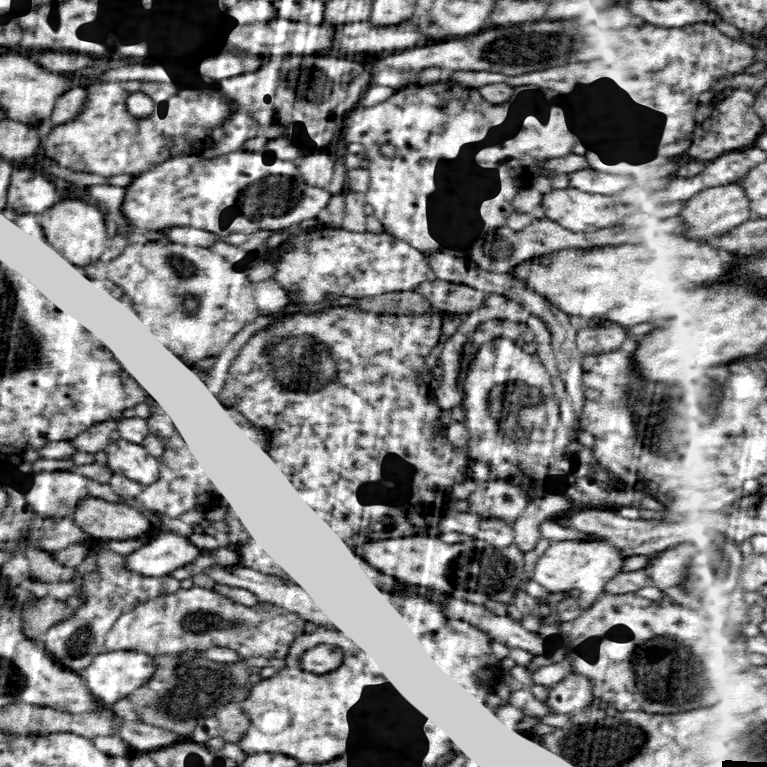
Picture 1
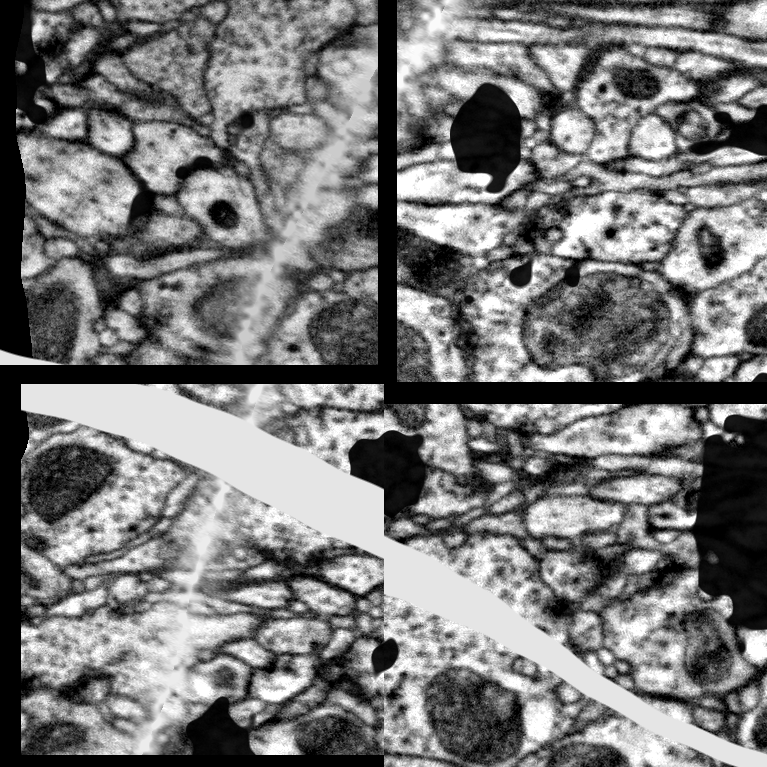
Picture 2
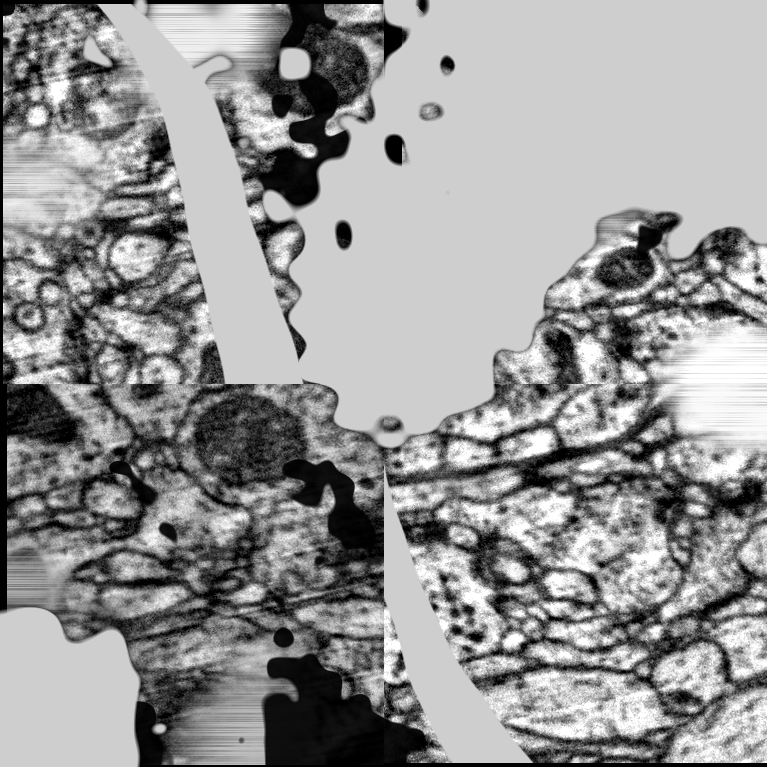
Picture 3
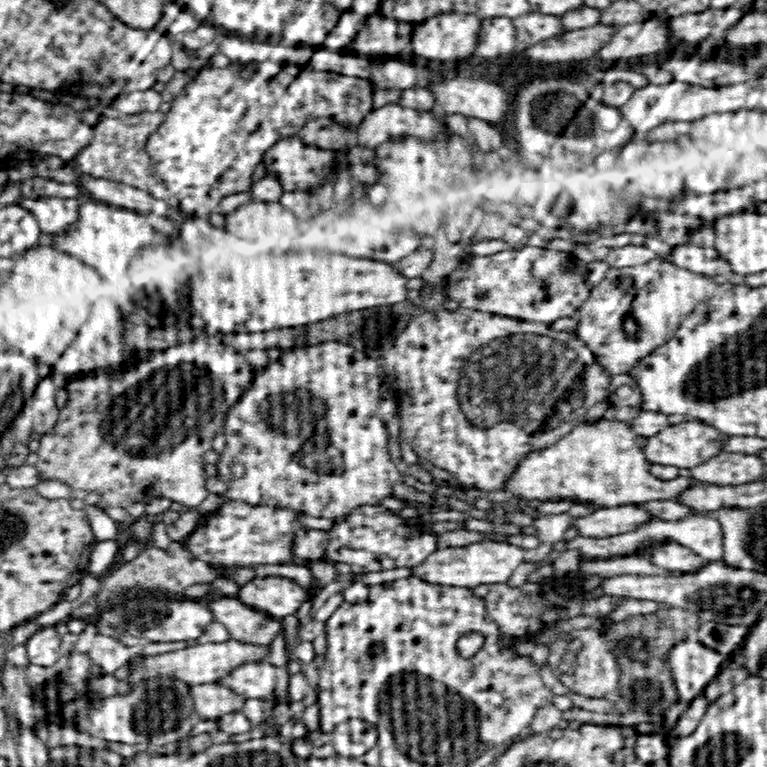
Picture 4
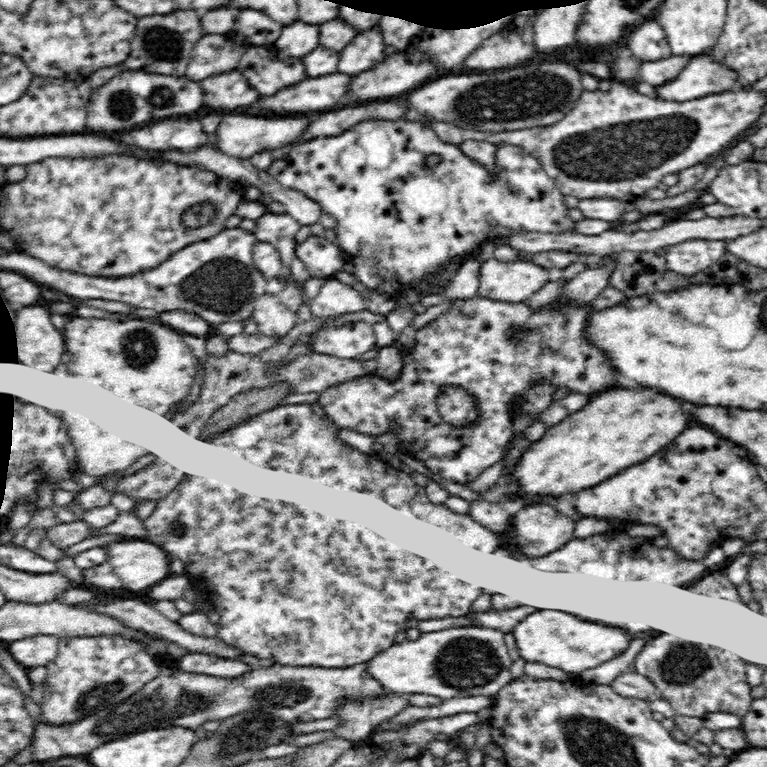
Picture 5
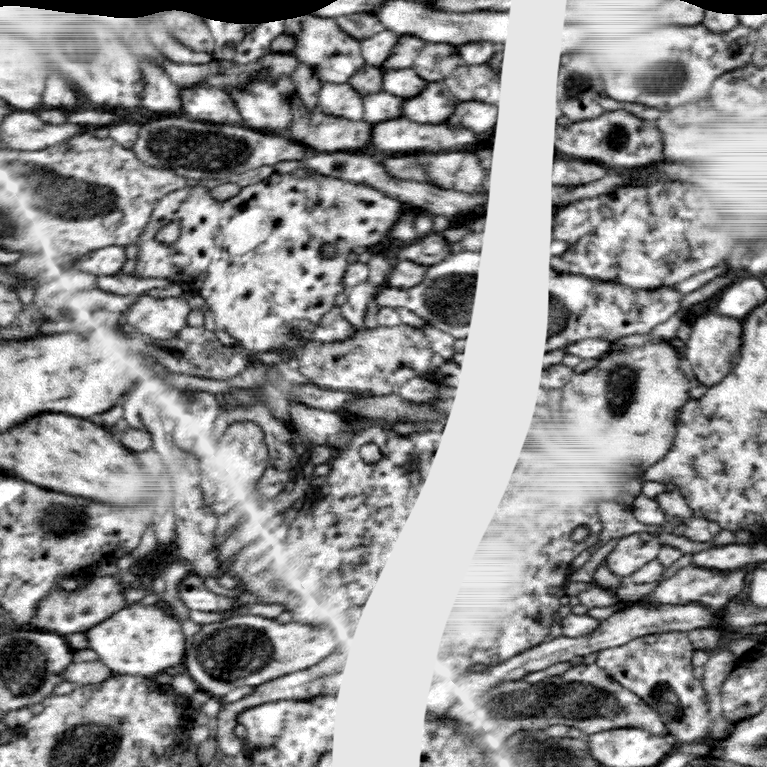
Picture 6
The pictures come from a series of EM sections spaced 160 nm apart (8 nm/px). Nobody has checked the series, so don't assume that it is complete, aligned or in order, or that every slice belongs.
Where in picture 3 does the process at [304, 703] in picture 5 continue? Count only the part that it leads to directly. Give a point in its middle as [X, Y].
[233, 645]

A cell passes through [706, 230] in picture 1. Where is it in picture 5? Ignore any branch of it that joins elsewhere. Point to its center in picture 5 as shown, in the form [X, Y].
[690, 257]

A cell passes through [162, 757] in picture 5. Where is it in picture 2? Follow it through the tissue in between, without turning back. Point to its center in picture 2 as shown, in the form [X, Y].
[759, 640]

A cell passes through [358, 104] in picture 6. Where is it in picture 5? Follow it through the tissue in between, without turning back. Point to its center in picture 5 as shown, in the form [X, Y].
[369, 50]

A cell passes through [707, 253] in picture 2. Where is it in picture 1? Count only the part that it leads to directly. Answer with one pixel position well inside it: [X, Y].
[190, 301]

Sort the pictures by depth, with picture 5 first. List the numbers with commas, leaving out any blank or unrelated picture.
5, 6, 1, 3, 4, 2

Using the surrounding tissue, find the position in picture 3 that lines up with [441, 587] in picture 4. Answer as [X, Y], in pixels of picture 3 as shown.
[352, 632]

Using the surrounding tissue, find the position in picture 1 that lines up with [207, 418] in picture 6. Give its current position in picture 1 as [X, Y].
[538, 311]

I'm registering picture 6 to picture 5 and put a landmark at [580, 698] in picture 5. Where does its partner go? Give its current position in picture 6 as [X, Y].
[110, 694]

